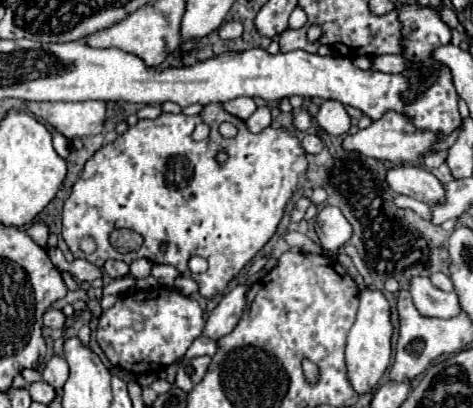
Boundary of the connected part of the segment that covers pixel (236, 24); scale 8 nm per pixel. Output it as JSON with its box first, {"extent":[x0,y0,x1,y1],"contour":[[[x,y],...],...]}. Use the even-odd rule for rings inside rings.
{"extent":[218,21,242,39],"contour":[[[226,21],[220,29],[218,35],[222,39],[238,39],[242,35],[242,23],[240,21]]]}

